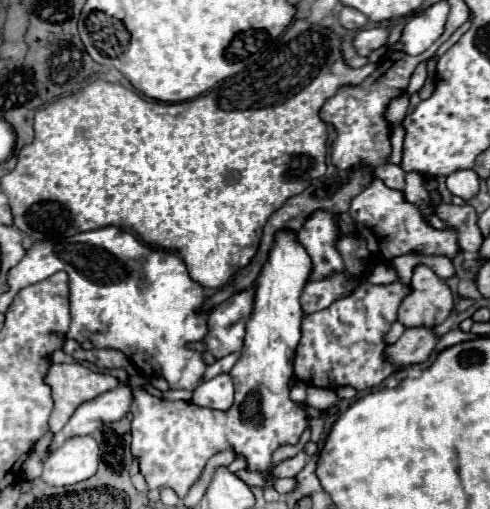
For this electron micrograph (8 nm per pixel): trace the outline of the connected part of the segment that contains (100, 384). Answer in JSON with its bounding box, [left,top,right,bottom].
[46,363,118,433]

